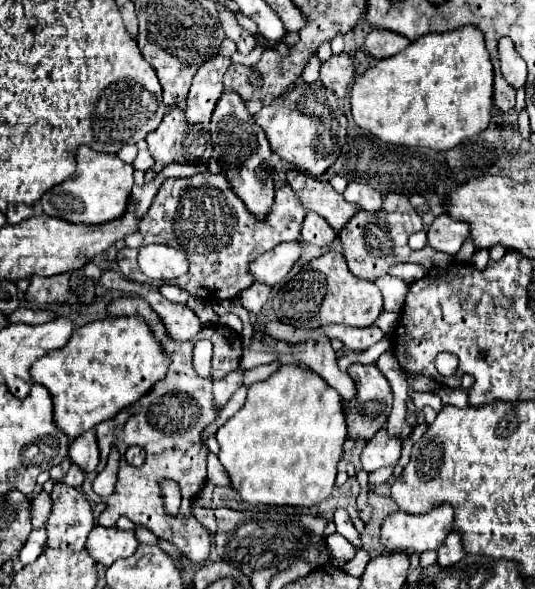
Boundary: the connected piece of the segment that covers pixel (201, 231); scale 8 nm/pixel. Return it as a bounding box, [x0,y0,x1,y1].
[117,172,305,300]

